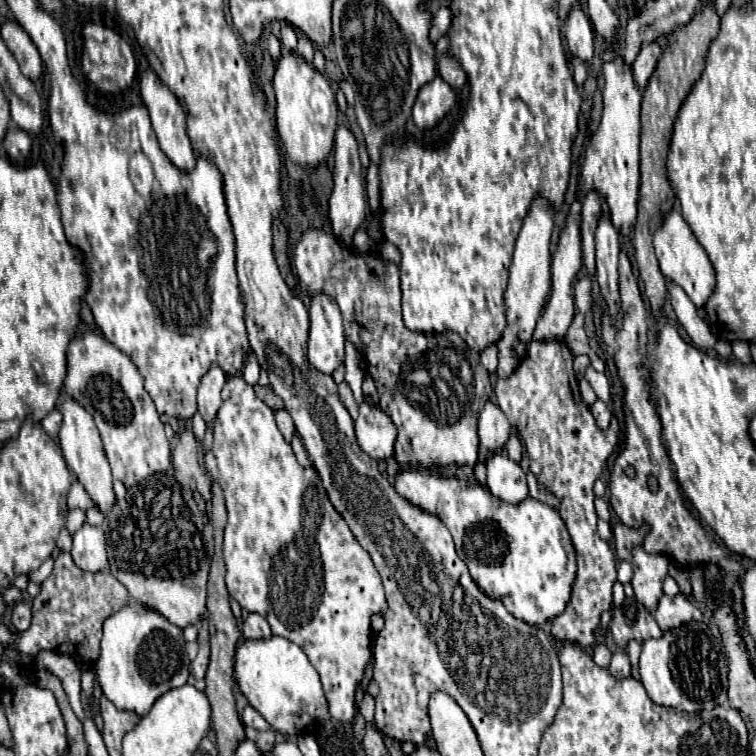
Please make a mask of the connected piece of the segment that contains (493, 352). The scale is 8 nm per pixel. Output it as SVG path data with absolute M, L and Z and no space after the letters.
M487 347L483 353L481 353L481 363L483 367L489 371L489 373L495 373L497 369L497 347Z

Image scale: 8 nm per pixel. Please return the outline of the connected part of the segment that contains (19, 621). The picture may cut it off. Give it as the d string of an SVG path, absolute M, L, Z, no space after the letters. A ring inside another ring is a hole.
M23 601L15 603L15 607L12 610L12 625L19 632L26 631L31 625L31 607Z

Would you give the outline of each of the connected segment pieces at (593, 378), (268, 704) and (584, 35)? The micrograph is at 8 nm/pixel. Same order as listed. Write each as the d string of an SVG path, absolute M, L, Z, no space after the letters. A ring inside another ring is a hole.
M589 367L587 373L585 373L585 377L589 379L589 383L595 389L595 393L597 393L599 399L605 399L605 401L611 399L611 383L609 383L609 379L607 379L605 373L597 373L593 367Z
M269 637L269 639L243 639L237 645L235 651L235 681L241 689L241 693L247 697L247 701L271 723L271 727L283 735L297 735L313 721L327 721L329 719L329 709L327 709L327 699L321 691L321 681L313 665L309 663L307 655L299 645L285 637Z
M573 7L565 21L565 39L573 57L589 61L593 57L593 29L581 7Z

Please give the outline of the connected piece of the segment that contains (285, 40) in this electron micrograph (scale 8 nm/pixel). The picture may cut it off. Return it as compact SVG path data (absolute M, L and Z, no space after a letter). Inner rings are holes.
M285 25L285 27L281 29L281 43L283 43L283 47L289 49L289 51L293 51L293 49L297 47L297 37L295 37L295 31L293 31L291 25Z

